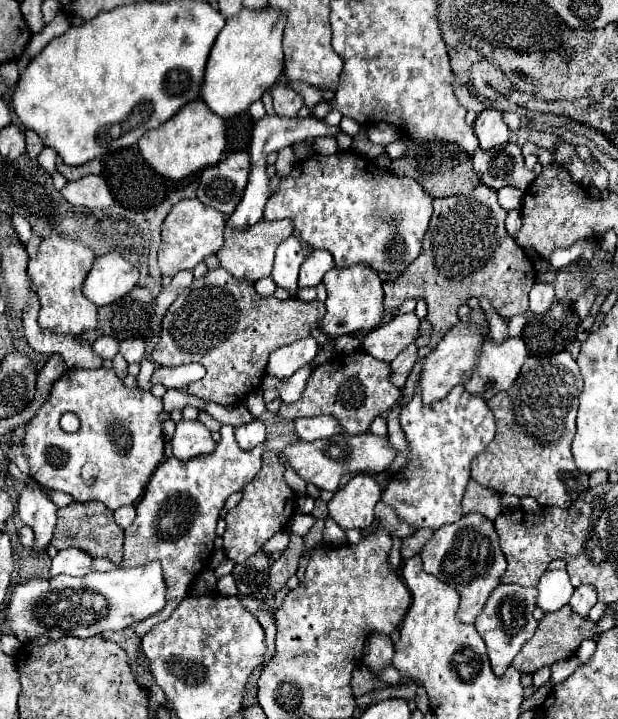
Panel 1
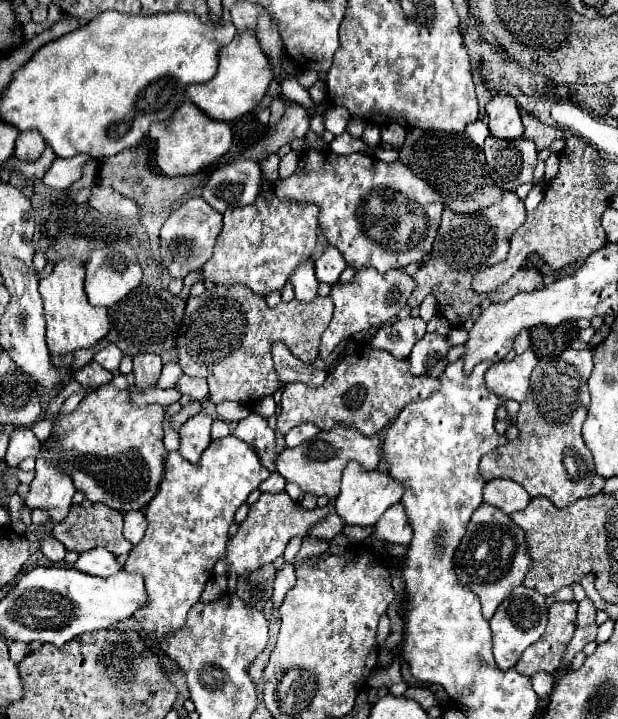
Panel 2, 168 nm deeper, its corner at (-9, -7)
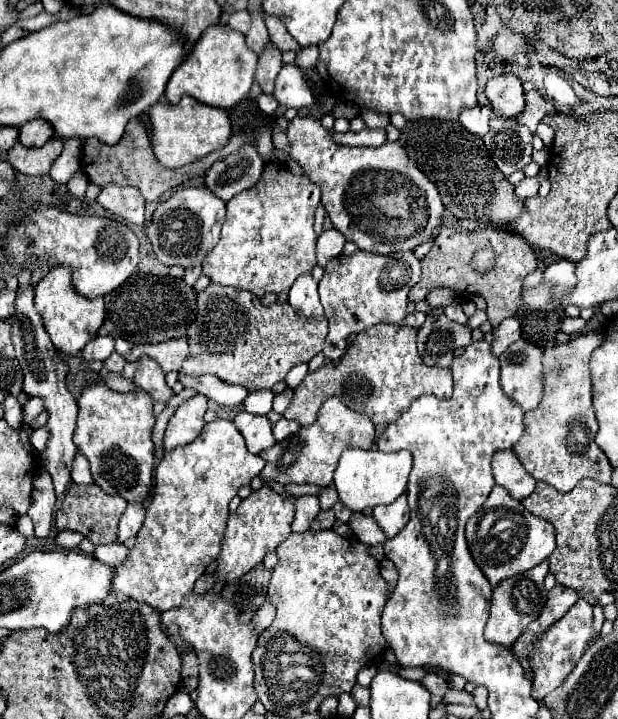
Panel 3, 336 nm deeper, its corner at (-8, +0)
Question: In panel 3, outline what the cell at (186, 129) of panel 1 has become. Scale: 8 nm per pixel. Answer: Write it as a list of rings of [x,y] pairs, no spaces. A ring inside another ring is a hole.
[[[183,96],[179,104],[165,104],[157,102],[149,110],[149,122],[151,122],[151,148],[165,168],[181,168],[185,164],[191,164],[205,154],[219,150],[227,144],[231,136],[231,122],[223,108],[207,106],[197,102],[191,96]]]

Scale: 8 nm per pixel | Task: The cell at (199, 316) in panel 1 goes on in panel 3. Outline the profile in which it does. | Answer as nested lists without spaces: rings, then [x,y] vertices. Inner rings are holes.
[[[209,284],[197,294],[197,318],[187,330],[189,356],[181,372],[187,376],[215,374],[223,382],[243,384],[247,390],[271,390],[287,372],[301,362],[309,362],[323,350],[327,320],[307,320],[293,312],[289,304],[263,306],[259,296]]]

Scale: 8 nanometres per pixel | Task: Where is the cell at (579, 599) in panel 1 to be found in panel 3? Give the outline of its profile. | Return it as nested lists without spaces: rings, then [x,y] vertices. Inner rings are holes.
[[[579,598],[569,612],[549,626],[541,638],[533,642],[533,652],[531,652],[531,670],[533,670],[533,684],[531,684],[531,696],[539,702],[545,700],[549,692],[553,692],[565,678],[571,674],[575,668],[575,662],[583,656],[587,646],[595,640],[595,630],[593,630],[593,614],[591,614],[591,604],[585,598]]]

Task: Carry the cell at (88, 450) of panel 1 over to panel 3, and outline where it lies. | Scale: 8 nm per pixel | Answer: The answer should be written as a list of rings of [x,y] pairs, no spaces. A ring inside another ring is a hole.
[[[89,384],[83,388],[73,442],[91,462],[95,484],[107,494],[117,494],[129,504],[143,504],[149,498],[153,484],[153,442],[151,430],[155,424],[153,398],[147,392],[113,392],[105,384]]]

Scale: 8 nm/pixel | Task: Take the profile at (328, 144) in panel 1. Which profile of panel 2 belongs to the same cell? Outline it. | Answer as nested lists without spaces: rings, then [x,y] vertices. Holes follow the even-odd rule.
[[[346,131],[338,137],[334,137],[334,141],[330,143],[330,153],[332,155],[340,155],[340,157],[346,157],[354,151],[362,151],[366,145],[360,141],[360,139],[352,139]]]

